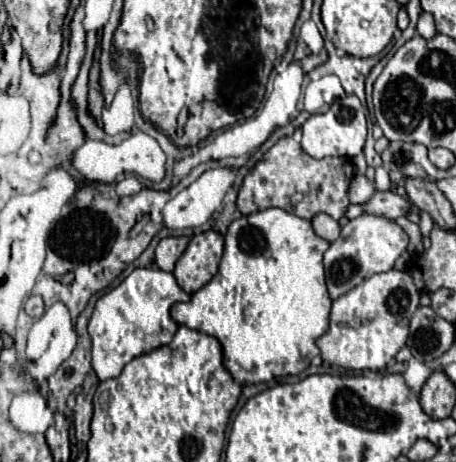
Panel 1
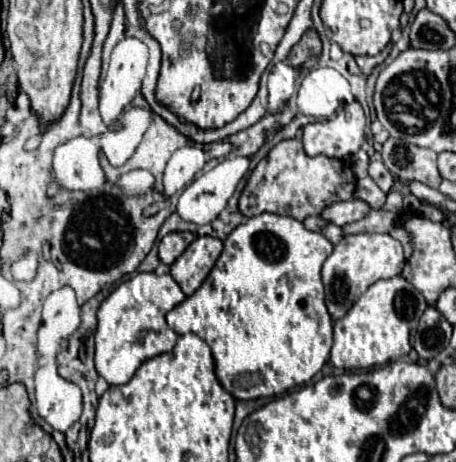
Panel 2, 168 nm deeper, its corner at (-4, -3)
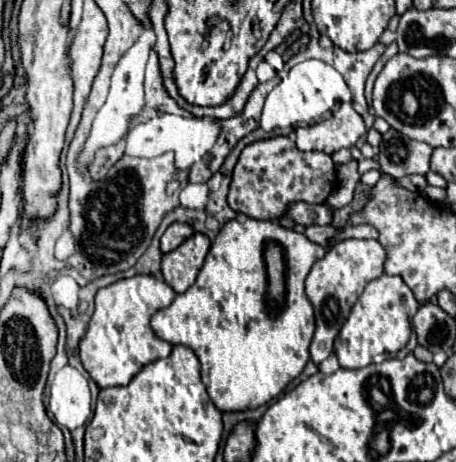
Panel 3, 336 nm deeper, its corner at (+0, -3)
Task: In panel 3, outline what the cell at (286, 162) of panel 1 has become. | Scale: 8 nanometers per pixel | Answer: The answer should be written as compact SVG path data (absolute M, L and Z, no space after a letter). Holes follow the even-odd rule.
M275 136L249 144L233 170L227 202L237 214L257 220L279 220L295 202L323 204L337 184L337 170L325 152L301 152L287 136Z

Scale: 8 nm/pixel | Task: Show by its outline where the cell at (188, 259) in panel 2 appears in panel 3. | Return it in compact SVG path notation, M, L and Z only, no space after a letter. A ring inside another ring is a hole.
M193 234L189 240L185 240L175 252L169 252L163 256L161 272L165 282L175 292L185 292L197 278L205 256L211 248L211 240L203 234Z

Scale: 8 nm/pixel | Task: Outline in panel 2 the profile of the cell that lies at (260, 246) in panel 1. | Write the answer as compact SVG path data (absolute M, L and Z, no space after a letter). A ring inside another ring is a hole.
M277 214L245 218L223 242L223 252L205 282L167 314L167 326L175 334L197 334L211 348L219 384L235 400L269 398L309 382L329 360L333 324L325 308L321 266L333 252L333 244L319 232L307 230L299 220Z

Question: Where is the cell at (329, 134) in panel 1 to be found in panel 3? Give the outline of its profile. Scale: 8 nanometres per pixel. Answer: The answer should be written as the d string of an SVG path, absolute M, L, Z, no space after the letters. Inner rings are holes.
M341 104L341 108L323 122L297 128L297 148L303 152L319 150L335 154L341 148L351 148L365 134L363 118L353 110L351 104Z

